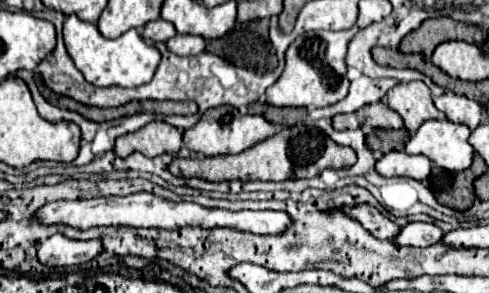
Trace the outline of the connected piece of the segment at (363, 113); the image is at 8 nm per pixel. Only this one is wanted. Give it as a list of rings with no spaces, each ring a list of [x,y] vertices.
[[[384,101],[366,105],[366,107],[358,109],[356,115],[362,125],[368,125],[372,129],[402,129],[404,127],[402,117],[398,113],[390,111]]]

